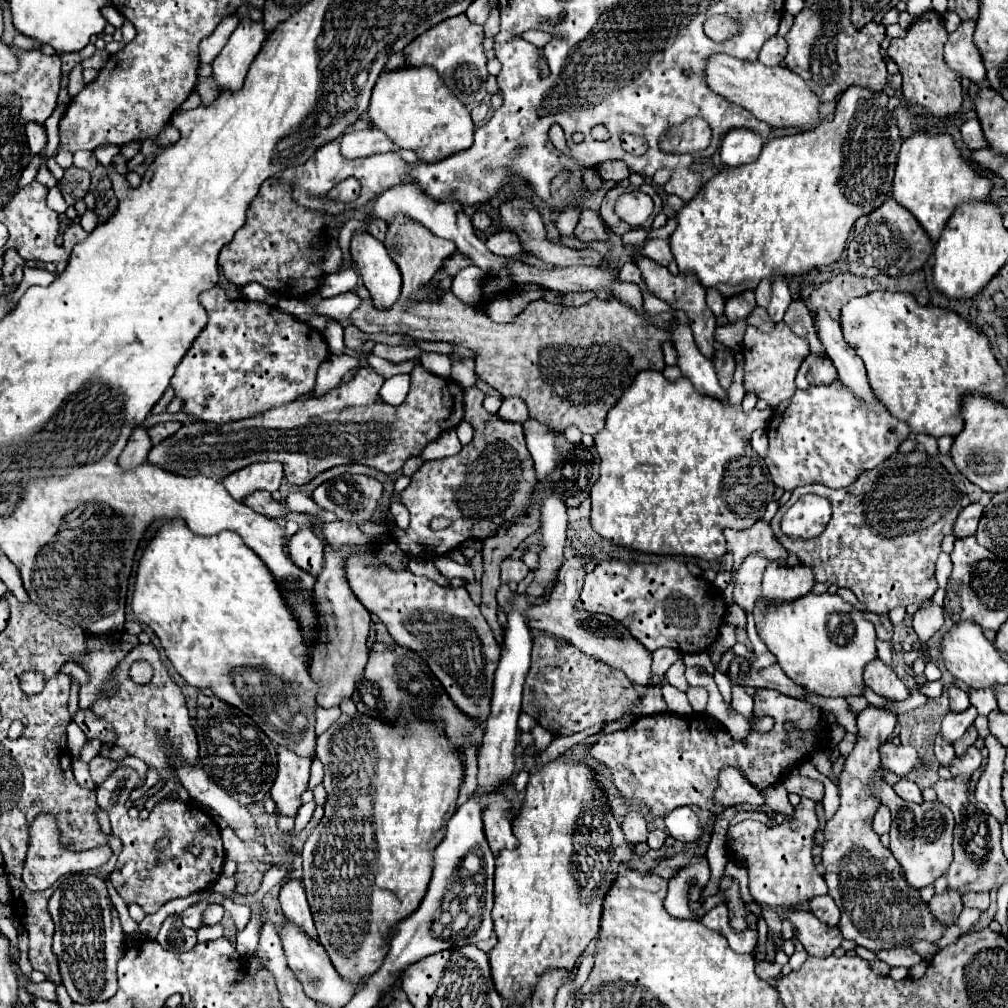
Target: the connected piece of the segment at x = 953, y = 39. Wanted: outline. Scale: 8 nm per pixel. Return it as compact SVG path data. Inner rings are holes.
M963 22L945 44L945 62L959 76L981 84L985 80L985 66L979 56L979 50L973 44L975 22Z

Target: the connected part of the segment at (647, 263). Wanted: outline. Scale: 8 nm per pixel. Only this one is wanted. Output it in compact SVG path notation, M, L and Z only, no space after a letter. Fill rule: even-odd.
M639 254L635 256L635 264L641 268L641 274L643 274L643 282L647 284L649 292L659 296L661 300L665 300L673 310L685 310L685 314L689 316L689 324L691 324L691 330L693 330L693 336L695 336L695 344L699 348L699 352L707 358L713 358L715 354L715 316L713 312L709 310L707 302L705 302L705 288L699 286L699 282L693 278L693 276L673 276L665 266L649 260L649 258L641 258Z

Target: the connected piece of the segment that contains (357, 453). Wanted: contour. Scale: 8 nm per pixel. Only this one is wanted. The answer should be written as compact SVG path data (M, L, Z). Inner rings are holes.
M417 364L411 372L411 390L403 404L389 406L385 402L379 402L377 392L381 386L383 386L383 376L377 374L371 366L361 366L353 380L341 382L335 390L319 398L311 394L299 396L299 400L287 406L279 406L263 414L251 416L247 420L237 420L237 422L227 422L227 424L209 424L209 422L187 424L179 432L175 432L171 438L165 438L159 446L153 446L147 462L159 464L165 470L183 474L183 476L203 474L215 480L223 480L233 470L239 470L253 462L277 460L285 468L285 478L291 484L301 486L313 480L323 470L329 470L341 464L353 464L353 462L373 466L385 474L397 472L403 468L407 458L419 456L421 450L431 440L435 440L443 430L455 428L463 420L463 390L459 388L459 384L427 372L421 364Z

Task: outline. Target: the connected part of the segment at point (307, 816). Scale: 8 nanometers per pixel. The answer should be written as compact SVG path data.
M311 800L311 802L307 802L307 804L303 804L303 806L299 808L299 812L297 812L297 816L295 816L295 832L299 832L299 830L311 820L311 814L313 814L315 808L317 808L315 800Z

